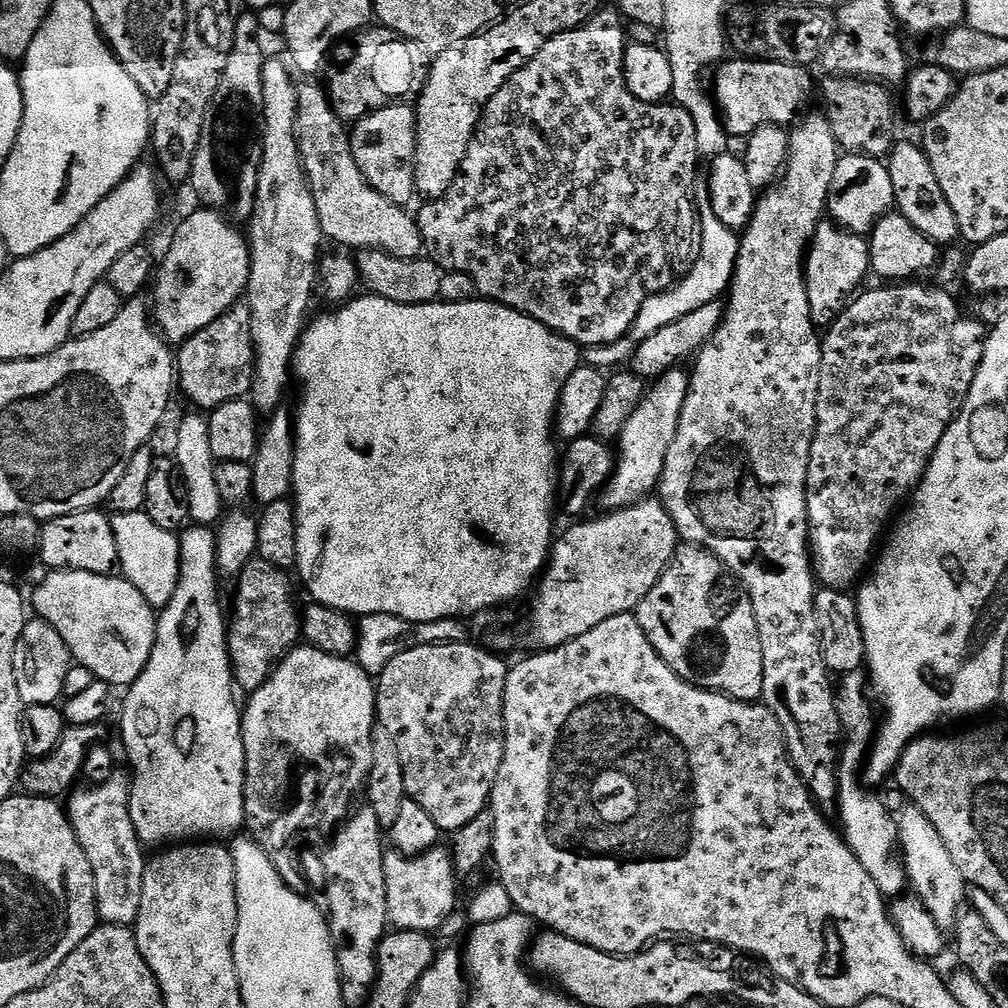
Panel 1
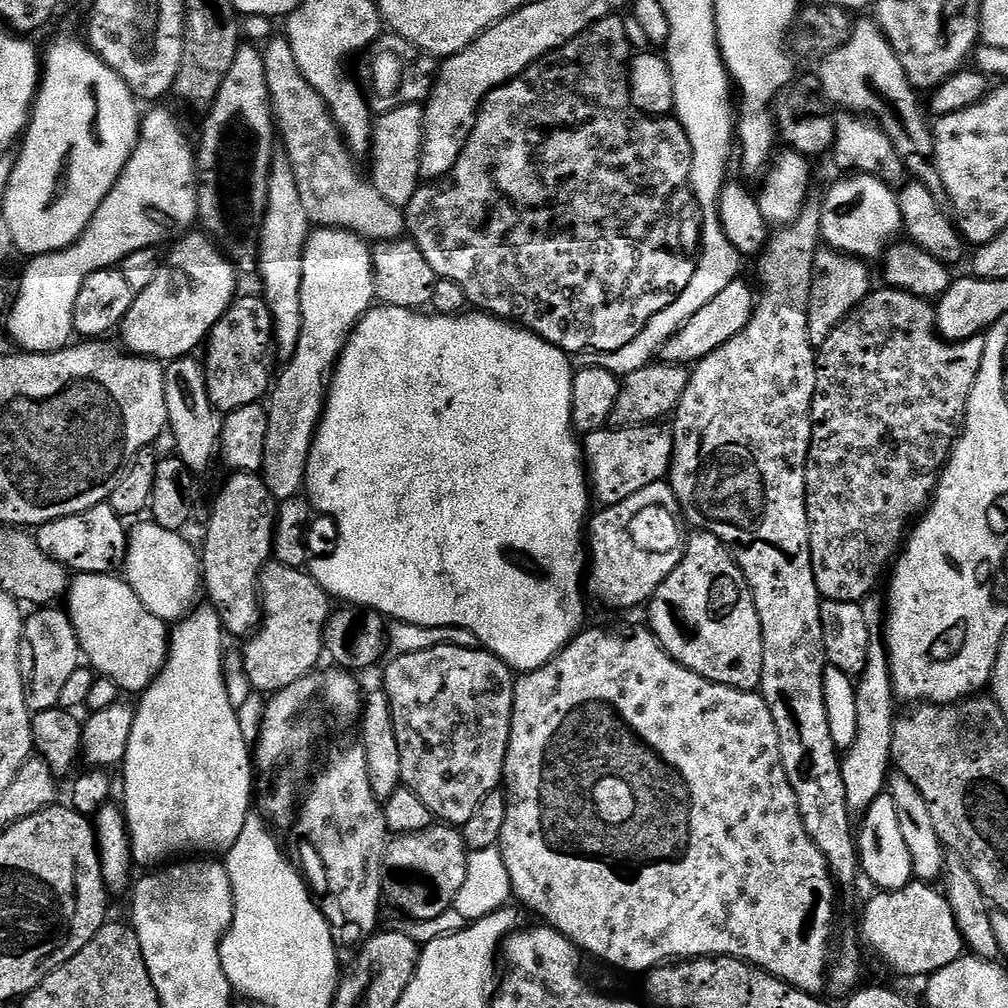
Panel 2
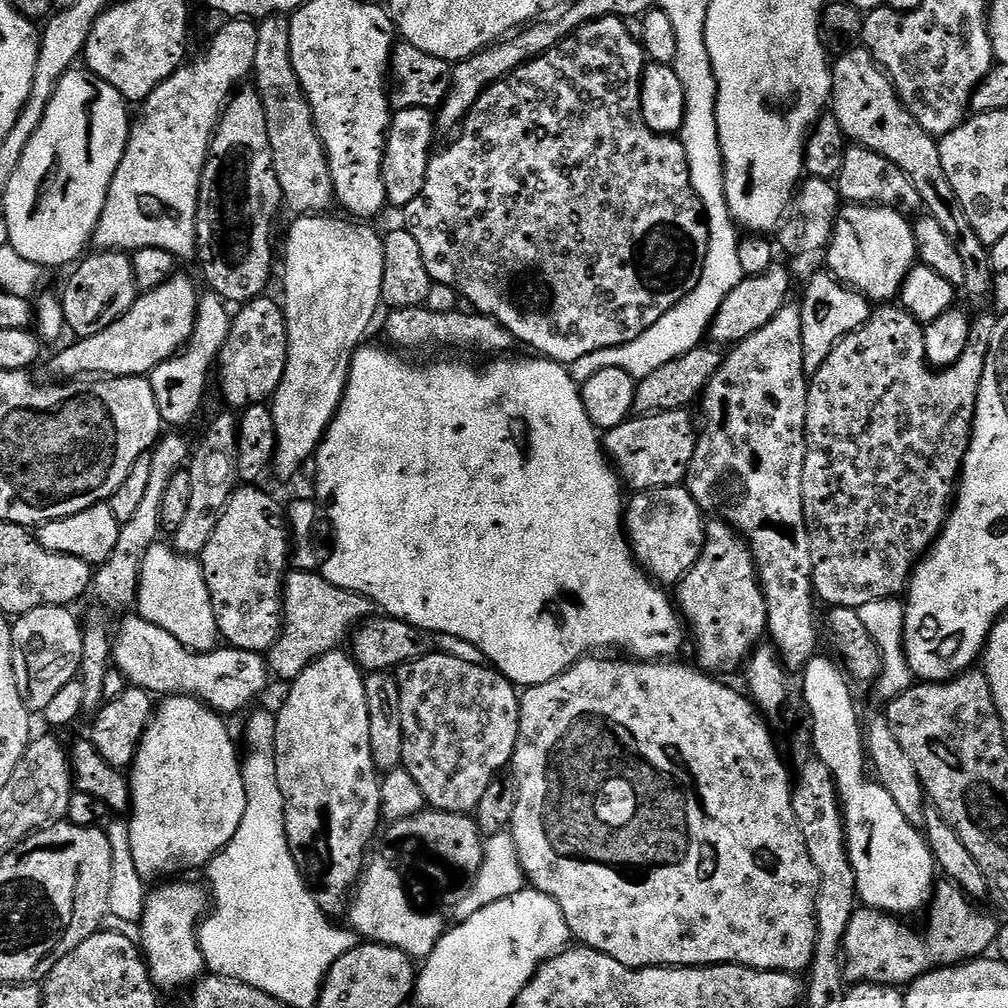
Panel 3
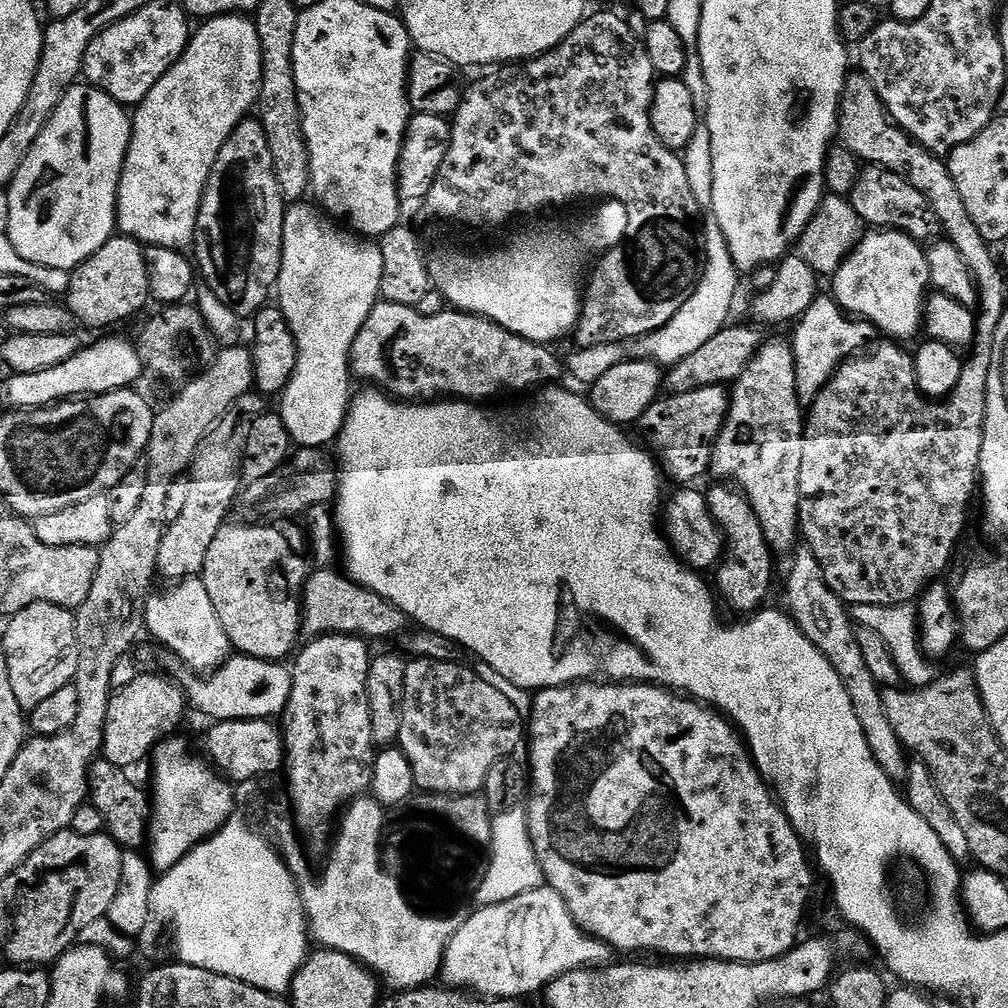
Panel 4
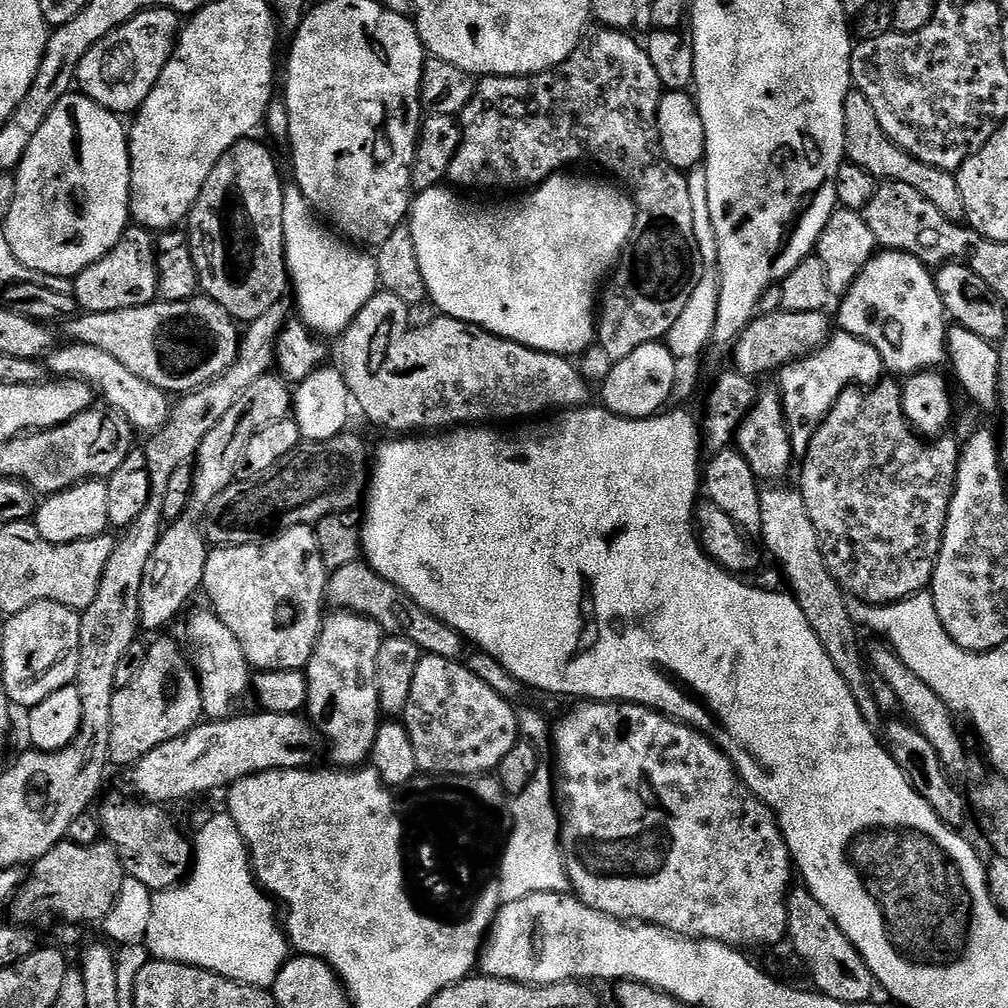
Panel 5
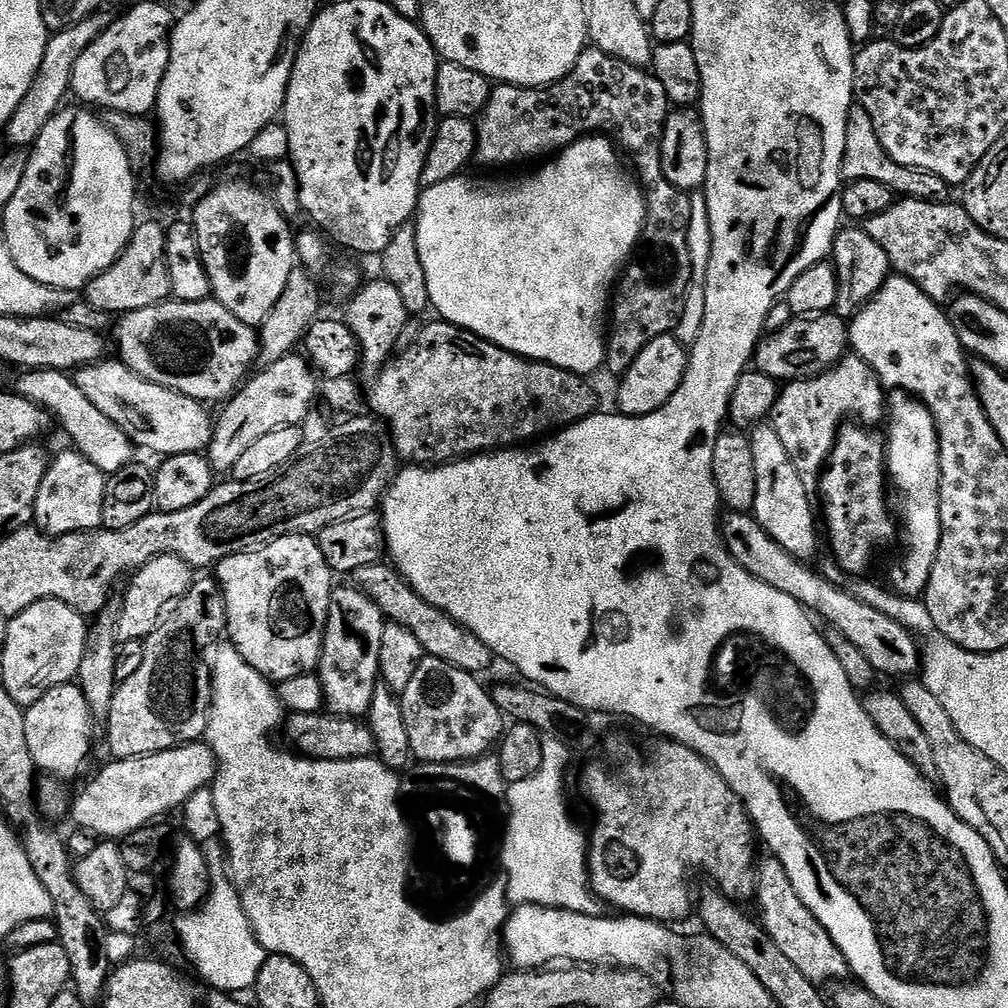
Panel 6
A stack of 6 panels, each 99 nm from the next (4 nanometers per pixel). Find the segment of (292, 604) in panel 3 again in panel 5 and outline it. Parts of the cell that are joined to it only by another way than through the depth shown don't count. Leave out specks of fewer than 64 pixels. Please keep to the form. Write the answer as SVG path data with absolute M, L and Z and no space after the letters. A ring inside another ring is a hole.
M363 559L350 562L350 566L342 566L342 570L330 573L326 600L331 607L333 604L333 609L368 617L380 627L381 633L414 642L414 646L418 646L421 653L441 656L447 660L460 660L465 655L466 641L459 632L419 608L398 586L379 576Z

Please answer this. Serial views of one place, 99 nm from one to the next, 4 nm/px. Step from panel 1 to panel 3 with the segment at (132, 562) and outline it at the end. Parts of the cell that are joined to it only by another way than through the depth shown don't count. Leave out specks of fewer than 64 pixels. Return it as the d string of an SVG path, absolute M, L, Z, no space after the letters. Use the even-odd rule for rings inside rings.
M157 542L146 550L140 567L140 588L136 592L135 607L144 620L154 622L154 626L162 626L166 634L174 634L182 646L194 652L211 652L217 647L214 606L210 602L204 567L199 559L183 556L167 543Z

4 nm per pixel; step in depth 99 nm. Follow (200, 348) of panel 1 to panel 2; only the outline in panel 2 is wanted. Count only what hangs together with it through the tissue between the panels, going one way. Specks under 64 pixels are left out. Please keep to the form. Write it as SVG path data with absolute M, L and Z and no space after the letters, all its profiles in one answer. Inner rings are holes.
M237 295L232 307L209 330L203 352L204 377L211 407L216 407L220 414L227 414L242 406L261 403L274 384L274 322L263 295Z

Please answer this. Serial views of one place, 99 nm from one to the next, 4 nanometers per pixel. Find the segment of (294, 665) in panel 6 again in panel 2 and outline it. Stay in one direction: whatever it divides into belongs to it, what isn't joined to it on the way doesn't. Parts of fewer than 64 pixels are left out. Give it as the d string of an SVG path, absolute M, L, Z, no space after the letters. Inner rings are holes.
M233 472L220 488L212 513L208 516L208 529L204 532L204 552L199 553L202 569L202 588L208 592L207 603L216 611L220 624L229 637L247 638L260 627L262 605L260 603L260 575L273 559L272 531L276 528L278 502L264 484L263 475L255 472Z

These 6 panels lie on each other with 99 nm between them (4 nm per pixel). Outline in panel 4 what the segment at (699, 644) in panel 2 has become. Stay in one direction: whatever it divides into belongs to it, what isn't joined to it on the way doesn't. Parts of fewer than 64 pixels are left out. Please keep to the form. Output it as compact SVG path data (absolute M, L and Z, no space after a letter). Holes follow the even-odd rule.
M716 482L713 485L706 492L708 505L710 514L714 514L720 524L725 543L724 555L714 569L714 588L723 603L725 600L734 611L740 612L736 614L752 614L765 607L764 599L772 588L774 553L762 530L762 522L758 522L758 514L754 514L754 506L744 497L743 492L727 482Z

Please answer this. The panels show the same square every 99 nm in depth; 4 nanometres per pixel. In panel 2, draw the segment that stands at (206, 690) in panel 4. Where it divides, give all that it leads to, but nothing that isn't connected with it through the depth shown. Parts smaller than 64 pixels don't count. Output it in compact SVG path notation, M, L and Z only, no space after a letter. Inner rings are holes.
M82 572L73 575L66 593L67 600L66 611L74 626L74 634L80 643L83 659L100 676L114 681L120 687L121 693L143 694L156 681L156 675L164 669L164 664L168 660L169 625L165 621L154 618L154 614L150 614L150 610L146 610L146 606L142 606L138 594L134 594L127 579L116 574L103 576L102 574Z

